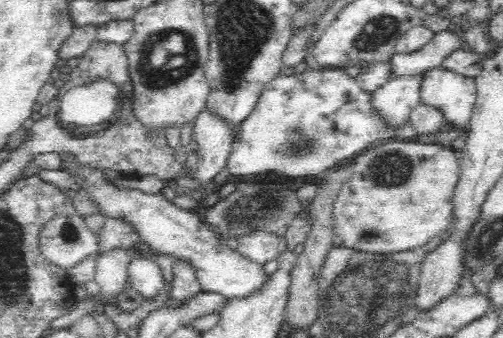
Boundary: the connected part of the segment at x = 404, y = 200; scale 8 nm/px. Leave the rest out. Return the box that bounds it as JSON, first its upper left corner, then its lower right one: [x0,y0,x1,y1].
[333,138,460,254]

